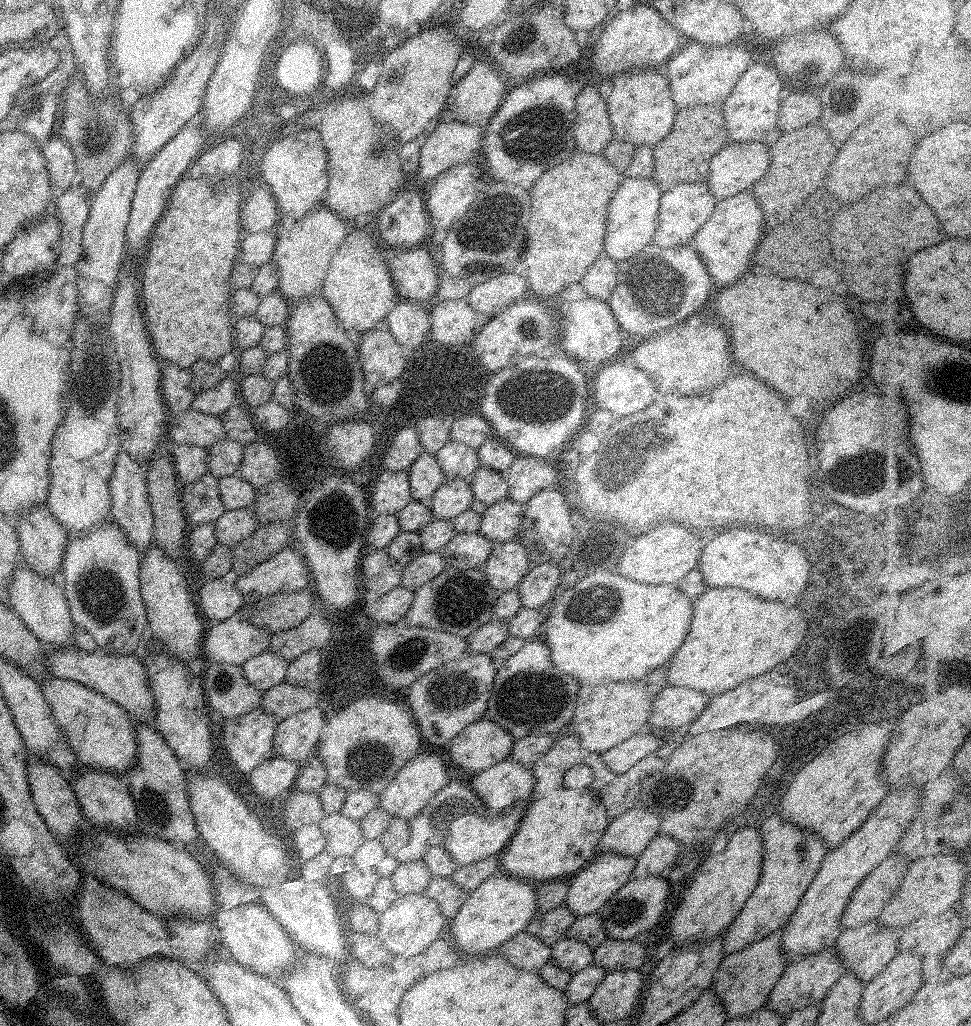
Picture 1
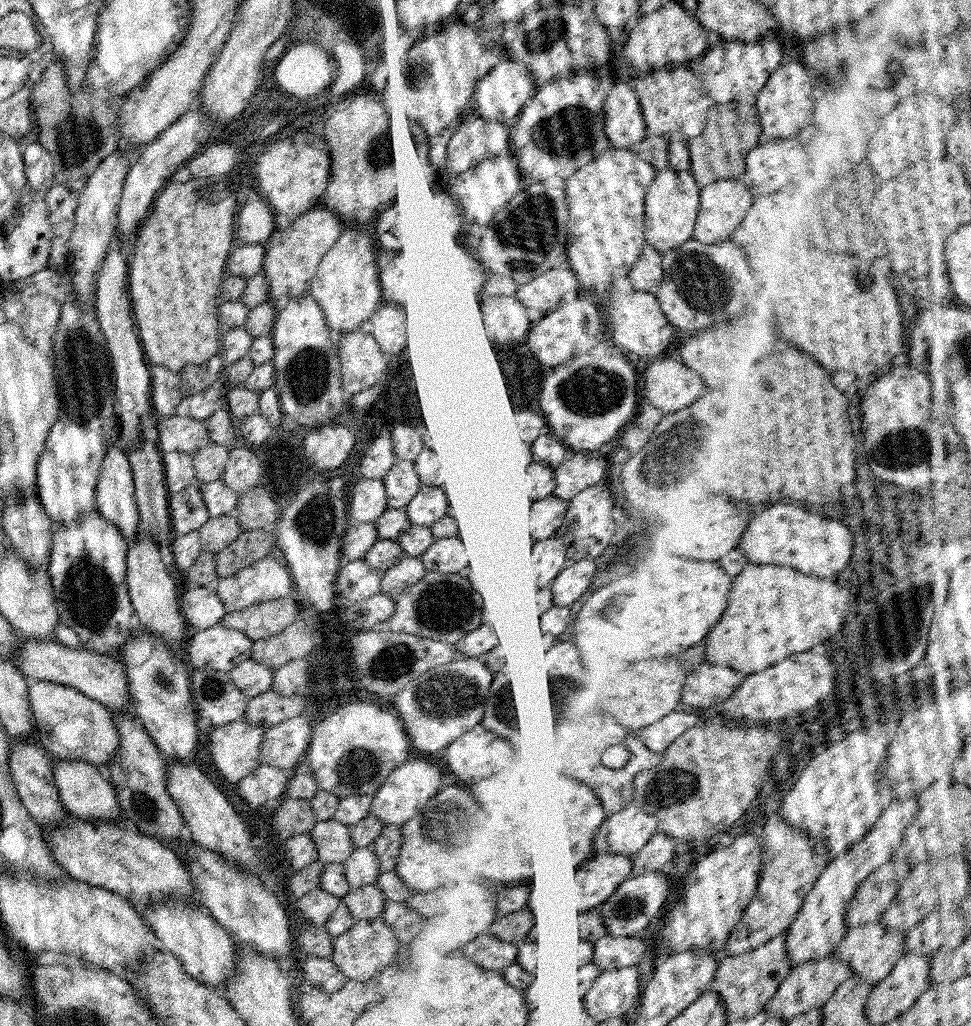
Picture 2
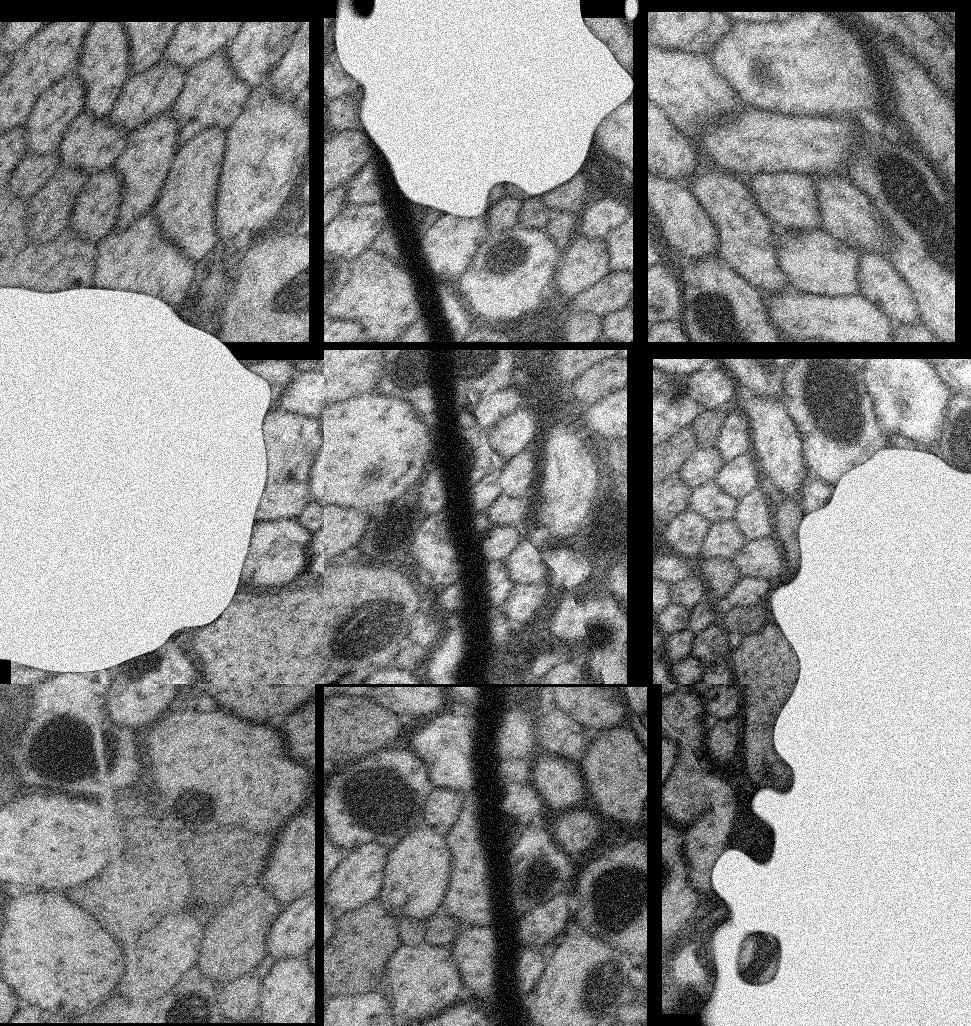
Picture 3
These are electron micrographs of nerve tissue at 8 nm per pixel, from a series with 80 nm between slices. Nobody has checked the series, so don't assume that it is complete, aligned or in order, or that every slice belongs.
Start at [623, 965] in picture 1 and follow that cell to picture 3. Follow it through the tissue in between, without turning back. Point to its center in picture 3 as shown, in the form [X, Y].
[350, 112]

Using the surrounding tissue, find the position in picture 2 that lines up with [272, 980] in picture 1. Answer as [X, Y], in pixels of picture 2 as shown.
[230, 1003]

